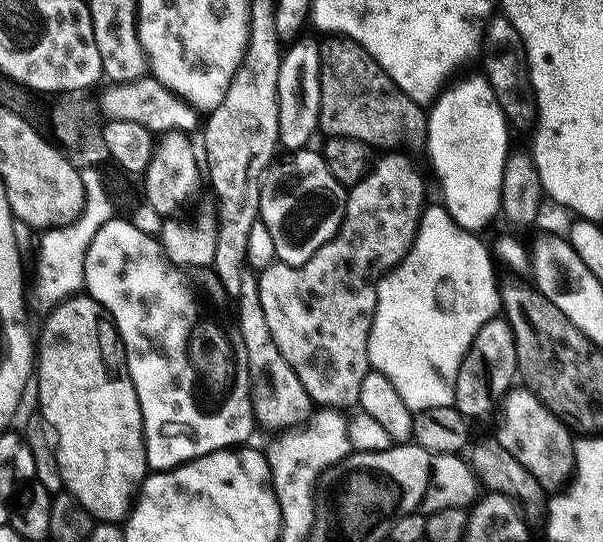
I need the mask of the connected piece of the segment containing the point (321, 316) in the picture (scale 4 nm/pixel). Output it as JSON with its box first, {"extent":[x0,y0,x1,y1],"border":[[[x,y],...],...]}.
{"extent":[257,151,427,411],"border":[[[385,151],[377,162],[372,162],[361,181],[348,190],[339,231],[327,243],[323,243],[323,247],[319,247],[319,251],[315,251],[307,263],[274,263],[260,270],[257,278],[259,303],[263,303],[263,315],[267,315],[271,339],[275,339],[275,347],[279,347],[283,359],[291,363],[291,371],[299,375],[299,383],[303,383],[307,395],[318,406],[342,411],[348,410],[348,405],[356,406],[363,375],[371,372],[369,332],[377,306],[377,284],[409,253],[421,214],[427,208],[425,181],[405,153],[408,152]]]}

